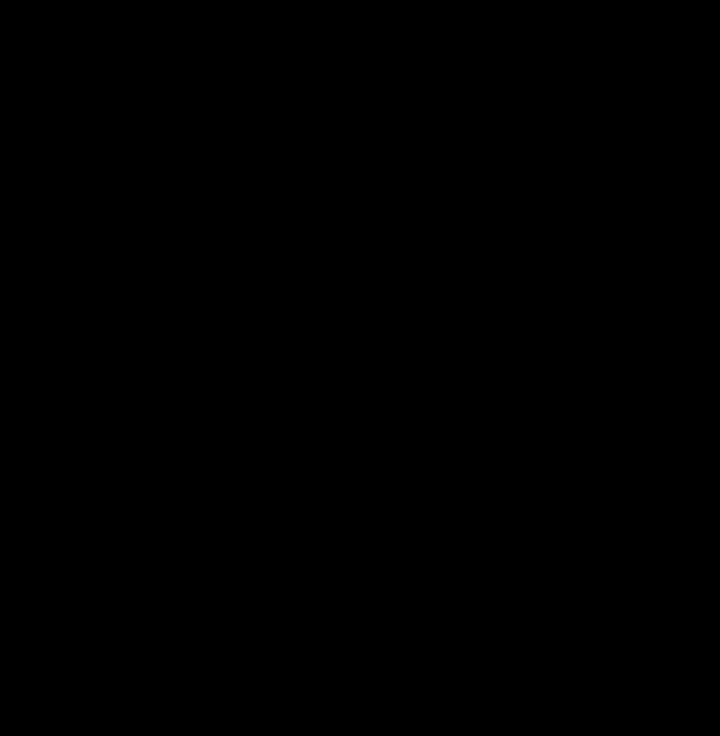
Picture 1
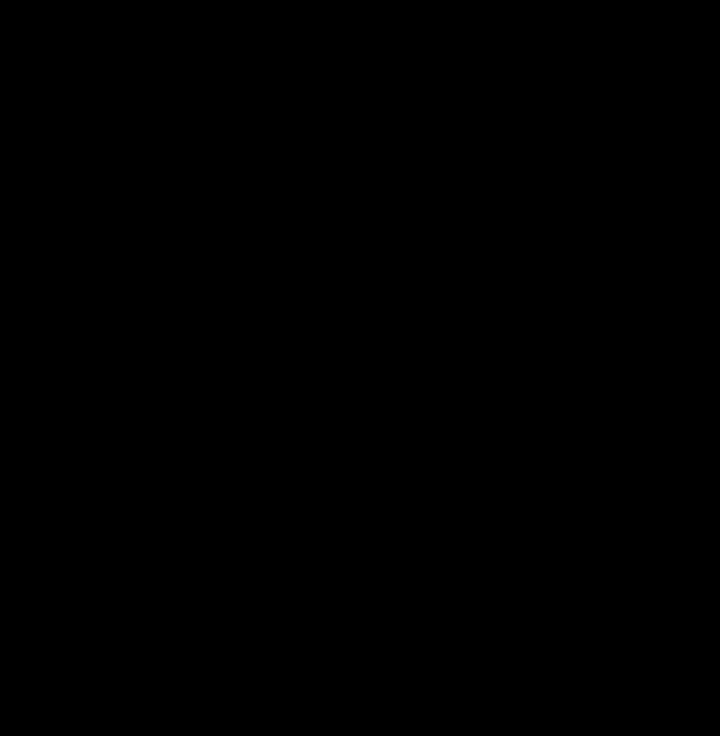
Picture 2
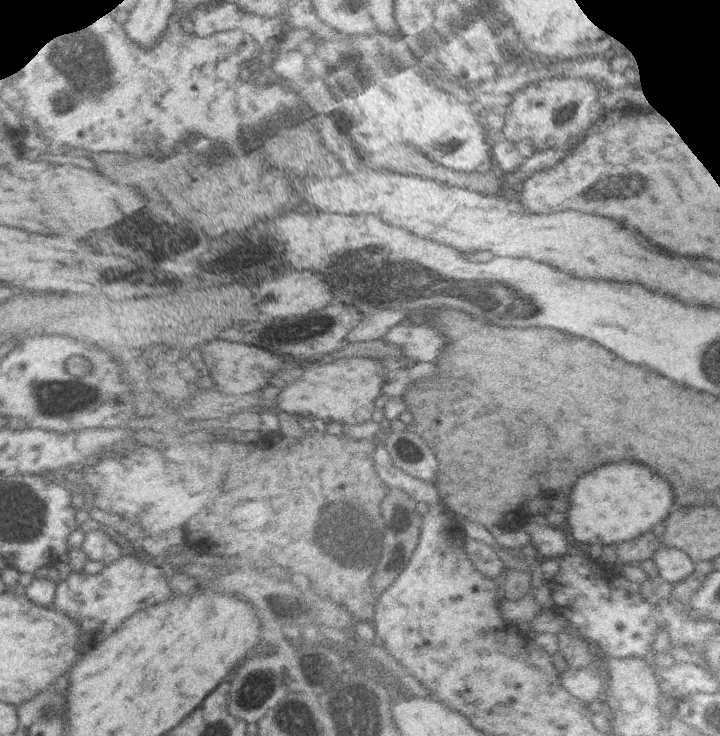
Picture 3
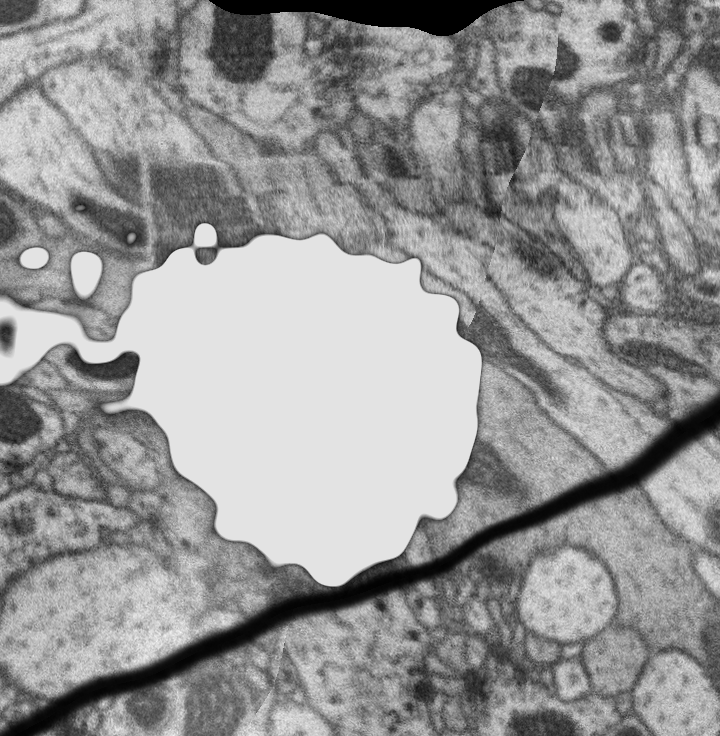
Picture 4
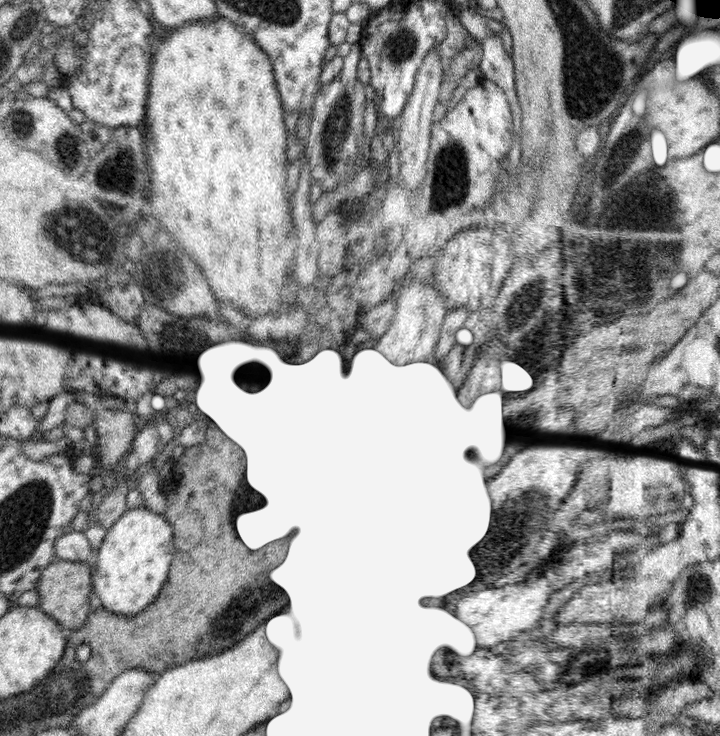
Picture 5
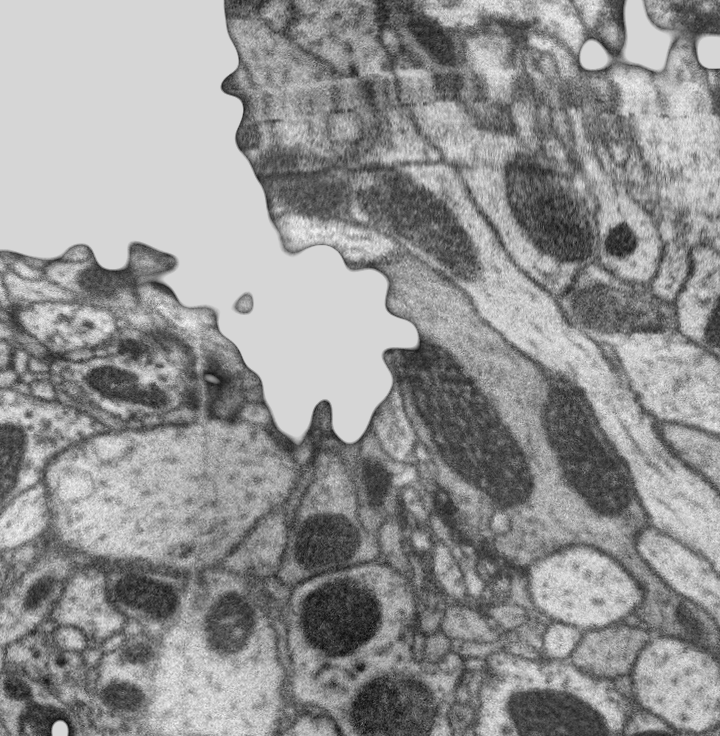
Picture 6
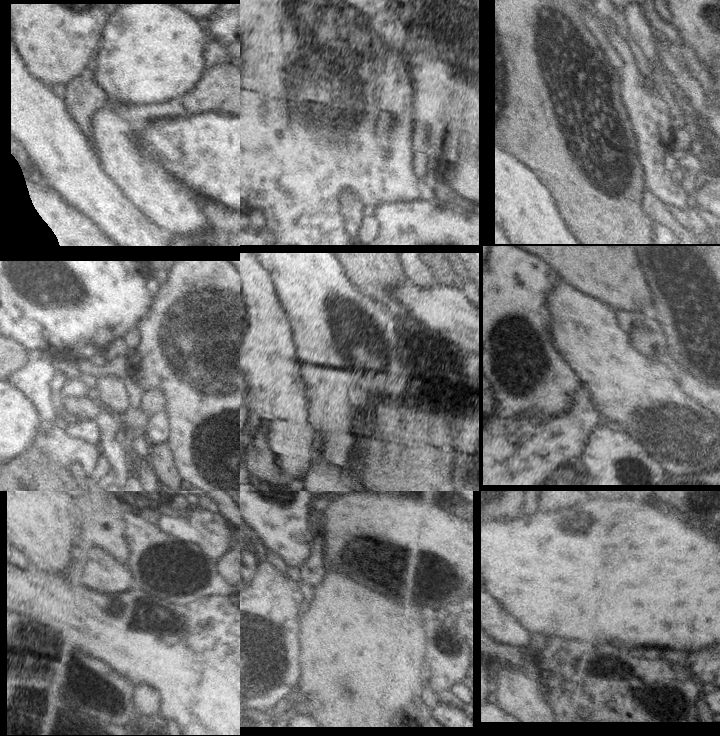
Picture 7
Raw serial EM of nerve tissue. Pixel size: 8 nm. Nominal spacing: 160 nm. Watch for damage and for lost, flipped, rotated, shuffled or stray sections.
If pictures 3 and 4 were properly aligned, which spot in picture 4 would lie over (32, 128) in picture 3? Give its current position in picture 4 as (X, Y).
(170, 54)

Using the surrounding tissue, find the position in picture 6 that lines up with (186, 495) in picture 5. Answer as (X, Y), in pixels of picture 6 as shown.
(502, 546)

